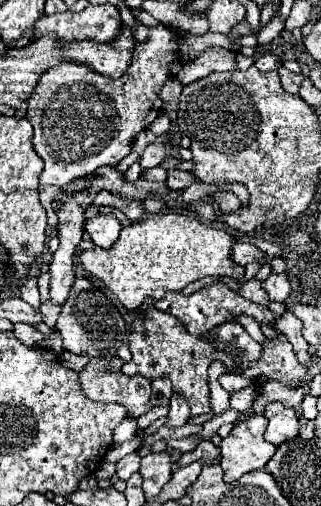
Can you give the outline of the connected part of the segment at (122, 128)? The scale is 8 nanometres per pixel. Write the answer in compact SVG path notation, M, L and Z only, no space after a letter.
M156 24L150 28L146 42L136 42L132 62L118 80L110 80L72 60L62 60L50 72L44 72L28 100L28 116L34 126L32 144L44 160L40 184L66 186L76 178L94 174L100 166L114 166L128 156L136 134L146 130L162 112L158 92L170 76L182 70L180 56L174 32L164 24Z

